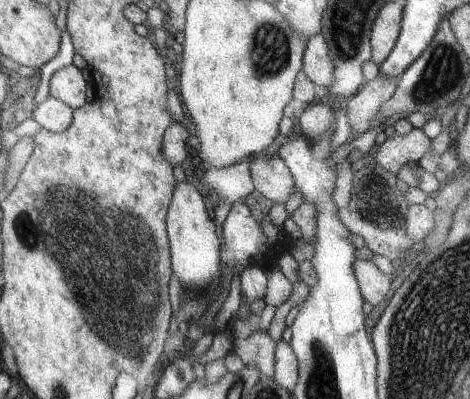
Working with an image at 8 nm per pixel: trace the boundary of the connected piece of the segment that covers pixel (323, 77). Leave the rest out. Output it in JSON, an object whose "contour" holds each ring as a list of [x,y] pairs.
{"contour":[[[320,34],[310,36],[306,40],[301,69],[313,84],[325,88],[331,86],[333,64],[327,54],[327,44]]]}

